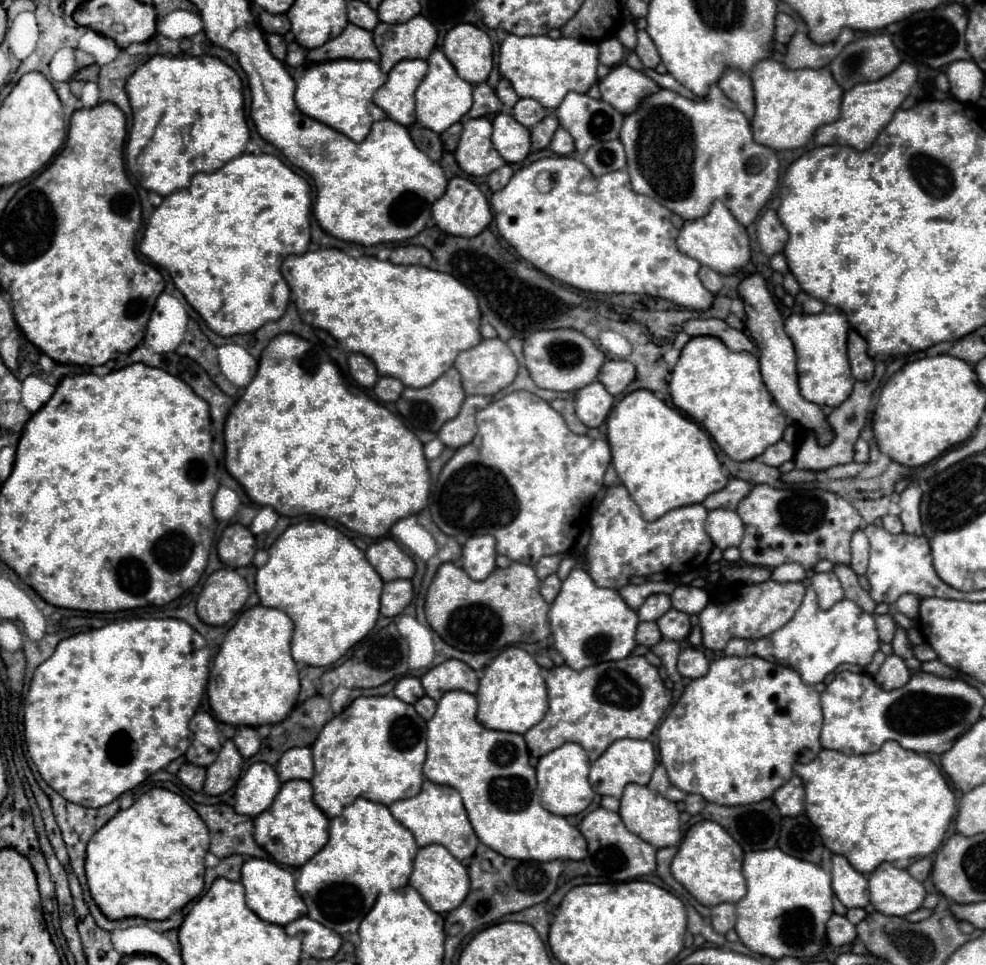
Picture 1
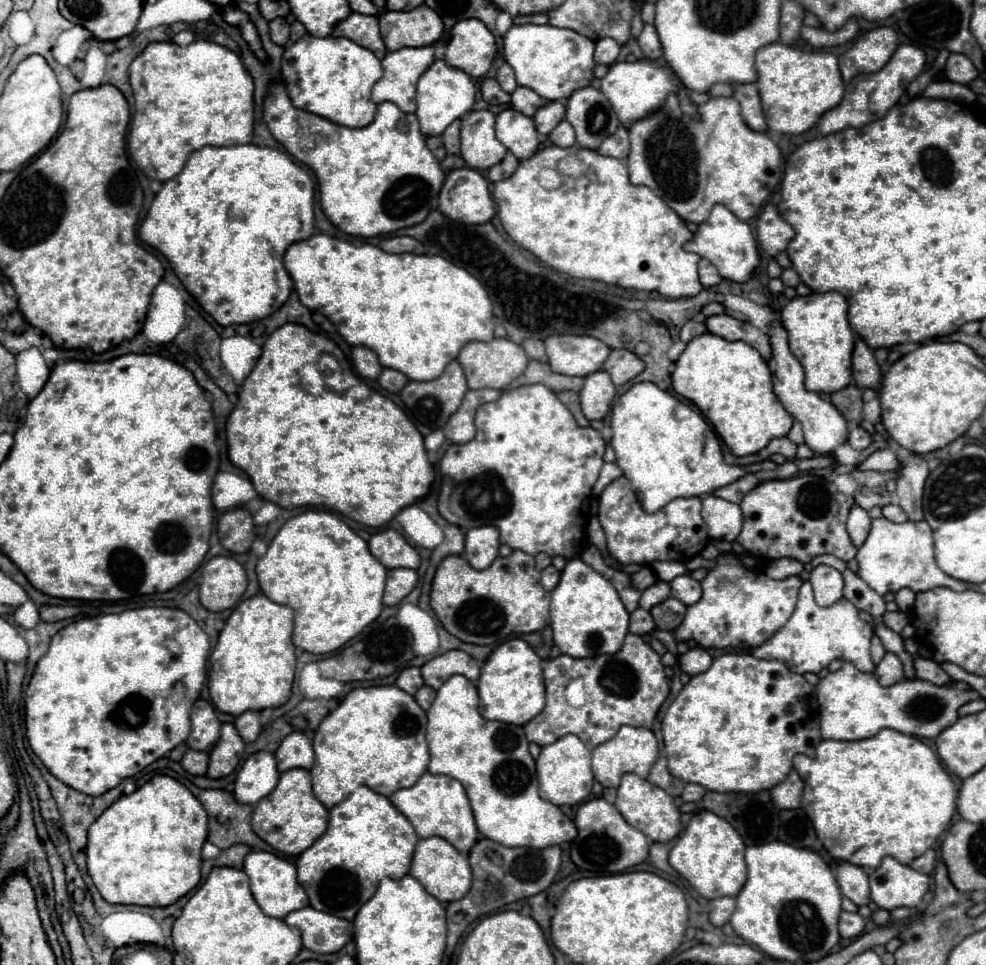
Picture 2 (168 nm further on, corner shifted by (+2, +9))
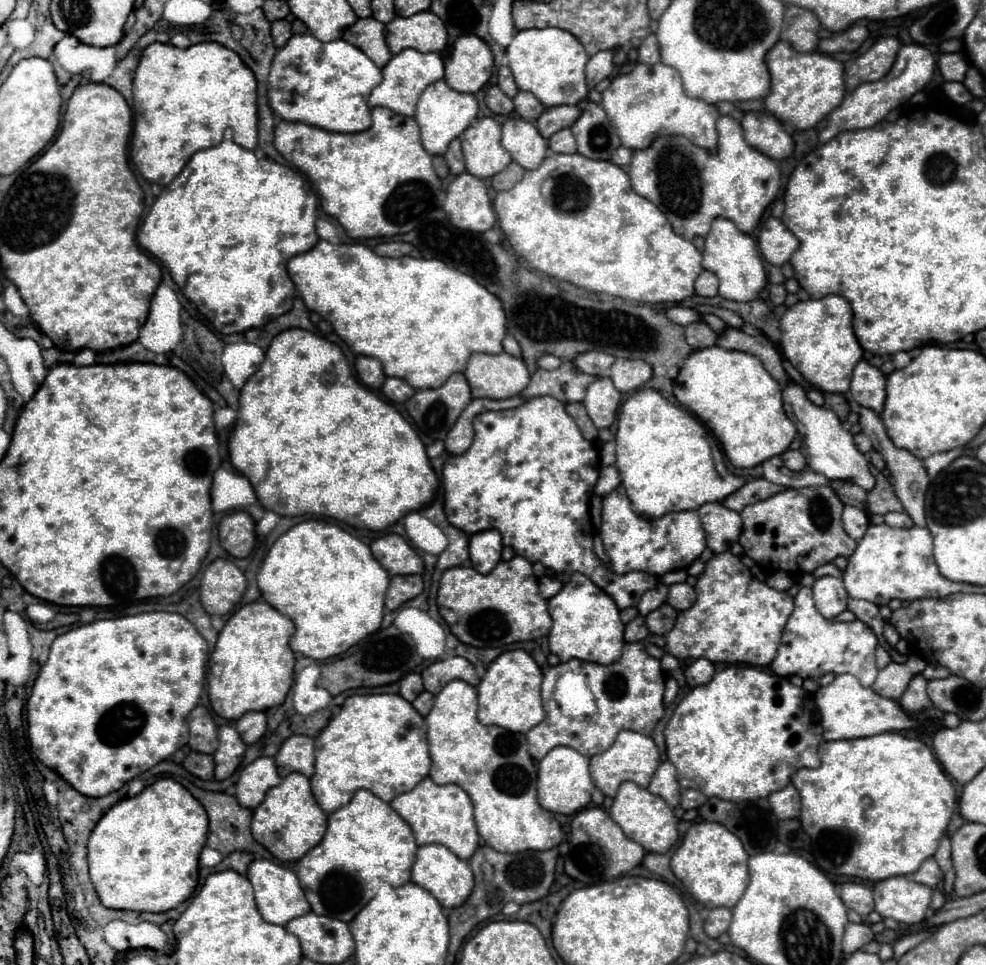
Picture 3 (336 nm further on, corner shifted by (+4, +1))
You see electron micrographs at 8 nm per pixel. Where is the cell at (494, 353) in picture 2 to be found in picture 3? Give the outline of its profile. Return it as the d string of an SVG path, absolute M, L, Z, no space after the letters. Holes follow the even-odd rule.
M506 352L502 354L472 354L464 370L474 398L512 398L518 396L530 382L526 364Z

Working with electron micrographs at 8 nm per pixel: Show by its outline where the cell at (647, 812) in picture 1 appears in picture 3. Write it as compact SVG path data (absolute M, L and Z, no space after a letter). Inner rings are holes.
M622 782L618 788L618 794L614 796L614 804L610 808L612 820L624 830L626 838L632 838L638 842L646 852L658 852L666 854L674 842L678 840L678 820L672 812L672 808L656 794L650 794L646 788L640 788L634 782Z

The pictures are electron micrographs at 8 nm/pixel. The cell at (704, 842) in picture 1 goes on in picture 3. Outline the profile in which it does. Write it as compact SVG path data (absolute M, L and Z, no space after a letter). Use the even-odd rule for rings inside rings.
M698 822L690 826L682 844L672 856L670 868L694 899L706 908L732 908L742 898L750 882L748 854L740 838L716 822Z

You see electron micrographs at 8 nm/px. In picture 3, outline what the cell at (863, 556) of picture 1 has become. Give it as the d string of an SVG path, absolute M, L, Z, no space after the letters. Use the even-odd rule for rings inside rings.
M844 506L844 512L842 512L842 524L844 524L844 530L850 538L854 540L860 540L870 524L868 520L868 514L856 506Z

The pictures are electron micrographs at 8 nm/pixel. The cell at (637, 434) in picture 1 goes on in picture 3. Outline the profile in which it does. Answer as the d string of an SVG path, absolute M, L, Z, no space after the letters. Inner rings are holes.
M654 388L636 390L620 408L616 468L632 510L644 518L660 518L668 512L696 510L706 502L722 502L744 485L740 477L728 471L718 440L707 433L702 422L688 410L670 404Z

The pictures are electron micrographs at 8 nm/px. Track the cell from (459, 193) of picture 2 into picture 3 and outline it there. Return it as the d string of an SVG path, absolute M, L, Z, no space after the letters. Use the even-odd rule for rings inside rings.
M468 172L456 176L450 182L444 212L456 228L478 234L490 230L496 222L486 184Z

